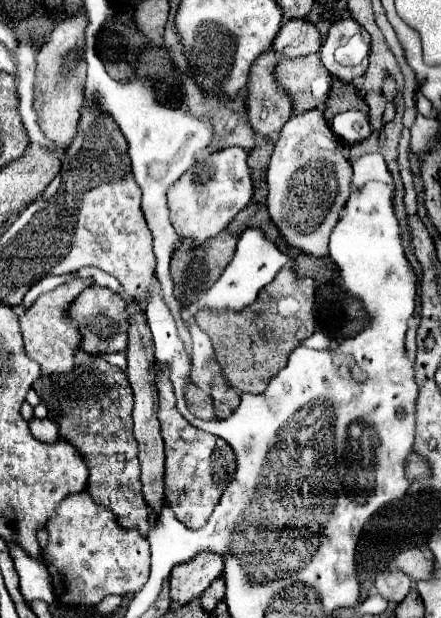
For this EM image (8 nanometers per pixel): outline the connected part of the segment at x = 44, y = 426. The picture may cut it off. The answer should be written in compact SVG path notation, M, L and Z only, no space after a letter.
M31 418L29 428L31 428L31 434L41 442L57 442L57 438L59 438L59 428L49 418L41 418L41 420Z

